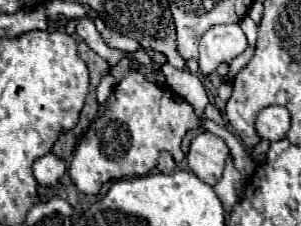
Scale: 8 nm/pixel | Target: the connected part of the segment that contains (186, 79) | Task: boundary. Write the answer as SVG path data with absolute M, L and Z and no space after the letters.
M163 65L159 69L163 71L163 75L167 79L167 85L175 93L183 95L183 99L187 99L195 113L201 117L201 113L203 113L205 105L209 103L209 99L203 83L199 81L199 77L195 77L191 73L185 73L185 71L179 71L179 69L171 67L171 65Z

